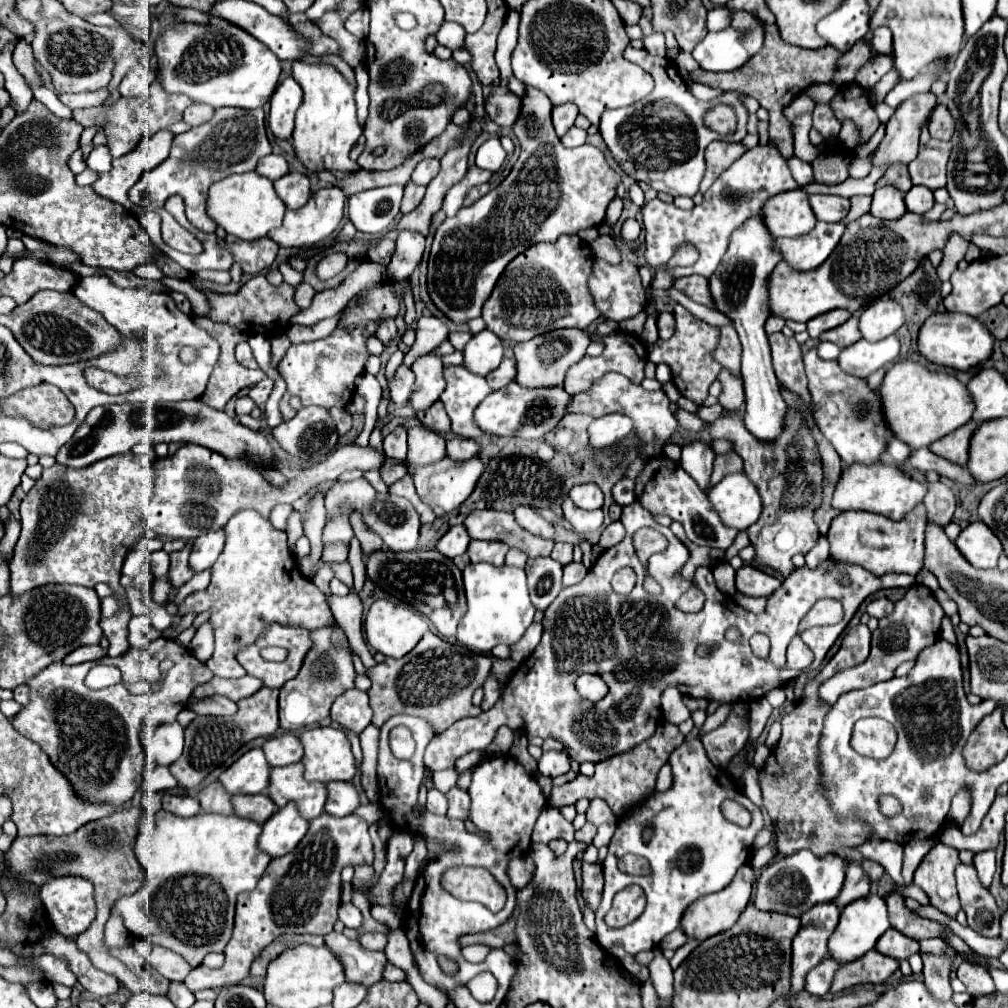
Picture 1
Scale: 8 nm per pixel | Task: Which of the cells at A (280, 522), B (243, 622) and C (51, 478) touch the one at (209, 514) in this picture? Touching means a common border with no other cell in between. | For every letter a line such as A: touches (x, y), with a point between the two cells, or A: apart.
A: touches (277, 504)
B: touches (246, 509)
C: touches (156, 477)

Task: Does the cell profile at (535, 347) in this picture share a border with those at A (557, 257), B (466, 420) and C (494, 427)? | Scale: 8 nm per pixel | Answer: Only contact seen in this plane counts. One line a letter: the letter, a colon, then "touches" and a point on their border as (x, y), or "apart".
A: touches (551, 331)
B: apart
C: touches (535, 388)

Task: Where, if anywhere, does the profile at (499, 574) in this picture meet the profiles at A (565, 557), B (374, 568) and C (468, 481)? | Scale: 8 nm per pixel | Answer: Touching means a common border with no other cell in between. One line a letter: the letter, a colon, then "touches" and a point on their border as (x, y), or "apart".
A: apart
B: touches (466, 603)
C: apart

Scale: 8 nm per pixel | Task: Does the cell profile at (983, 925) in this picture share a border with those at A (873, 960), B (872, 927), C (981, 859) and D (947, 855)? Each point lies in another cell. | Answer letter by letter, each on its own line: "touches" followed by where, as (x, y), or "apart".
A: apart
B: apart
C: touches (978, 877)
D: touches (956, 886)

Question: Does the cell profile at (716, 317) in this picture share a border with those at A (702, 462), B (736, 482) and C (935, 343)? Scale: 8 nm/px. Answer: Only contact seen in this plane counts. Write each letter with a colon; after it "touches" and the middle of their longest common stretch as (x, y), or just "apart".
A: apart
B: apart
C: apart

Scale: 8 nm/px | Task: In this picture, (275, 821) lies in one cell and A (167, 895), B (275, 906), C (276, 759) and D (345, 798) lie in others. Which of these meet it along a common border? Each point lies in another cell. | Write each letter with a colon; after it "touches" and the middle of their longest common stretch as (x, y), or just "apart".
A: touches (261, 848)
B: touches (296, 844)
C: apart
D: apart

